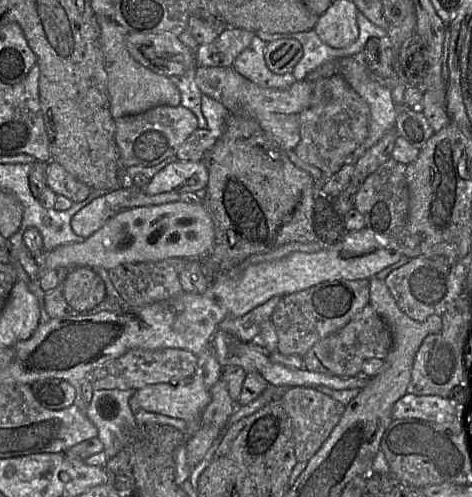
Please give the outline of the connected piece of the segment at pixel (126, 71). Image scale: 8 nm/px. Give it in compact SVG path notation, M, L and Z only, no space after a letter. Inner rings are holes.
M97 16L97 22L100 28L100 44L112 118L116 120L123 116L139 114L158 105L180 105L180 92L169 77L150 71L130 56L125 45L128 33L124 28L105 16Z

